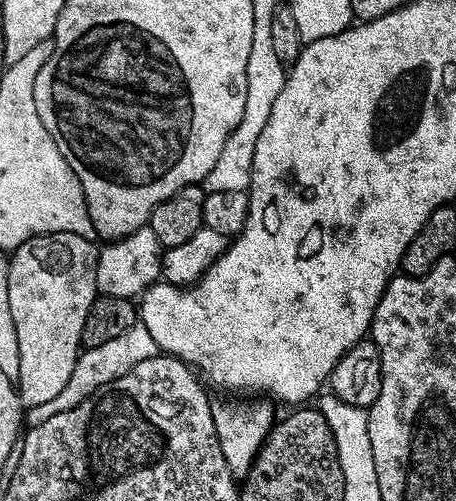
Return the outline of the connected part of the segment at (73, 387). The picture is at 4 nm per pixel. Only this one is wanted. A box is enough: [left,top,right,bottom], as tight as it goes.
[27,327,159,426]

